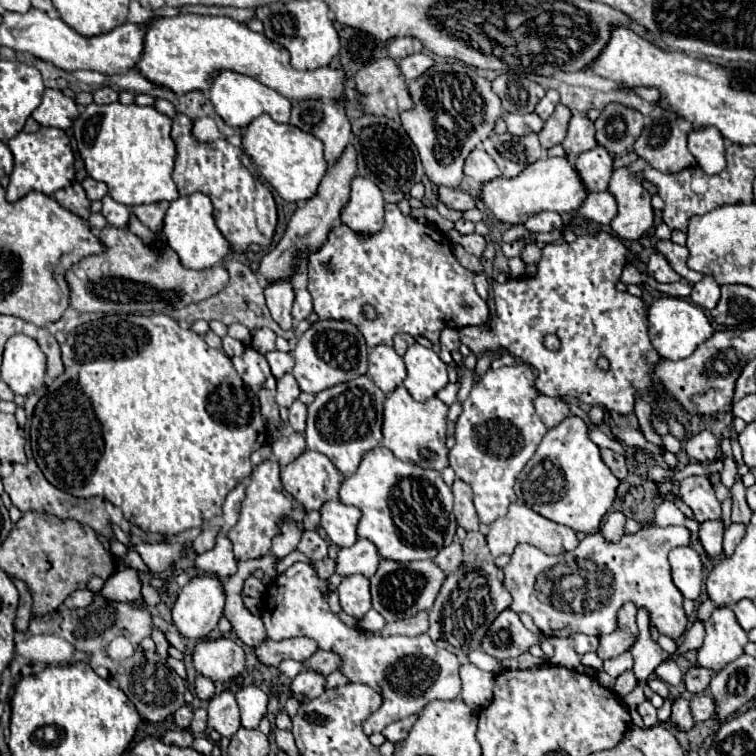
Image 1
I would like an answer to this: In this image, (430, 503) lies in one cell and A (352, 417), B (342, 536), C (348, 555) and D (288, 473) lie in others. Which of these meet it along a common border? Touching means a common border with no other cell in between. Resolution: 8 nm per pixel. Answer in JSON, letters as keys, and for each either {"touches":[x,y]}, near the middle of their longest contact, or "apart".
{"A":{"touches":[360,460]},"B":{"touches":[359,518]},"C":{"touches":[373,545]},"D":{"touches":[339,488]}}

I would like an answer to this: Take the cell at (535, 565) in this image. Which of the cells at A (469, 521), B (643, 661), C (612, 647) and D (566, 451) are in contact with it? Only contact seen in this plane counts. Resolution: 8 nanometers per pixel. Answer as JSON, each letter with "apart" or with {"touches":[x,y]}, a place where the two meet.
{"A":"apart","B":{"touches":[649,613]},"C":{"touches":[616,616]},"D":{"touches":[590,533]}}

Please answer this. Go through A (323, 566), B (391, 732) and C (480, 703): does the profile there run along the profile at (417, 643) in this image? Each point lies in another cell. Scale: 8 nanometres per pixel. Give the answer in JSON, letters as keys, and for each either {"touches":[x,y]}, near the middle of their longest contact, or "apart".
{"A":{"touches":[316,573]},"B":{"touches":[397,720]},"C":{"touches":[459,678]}}

